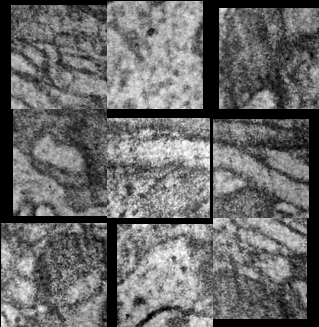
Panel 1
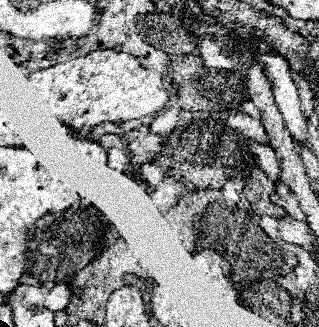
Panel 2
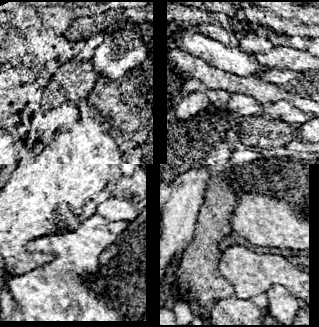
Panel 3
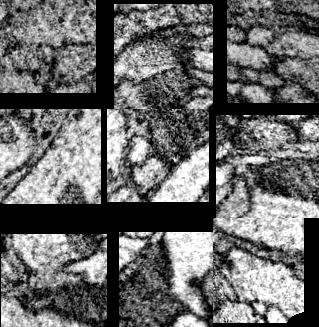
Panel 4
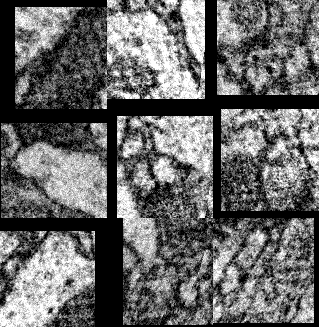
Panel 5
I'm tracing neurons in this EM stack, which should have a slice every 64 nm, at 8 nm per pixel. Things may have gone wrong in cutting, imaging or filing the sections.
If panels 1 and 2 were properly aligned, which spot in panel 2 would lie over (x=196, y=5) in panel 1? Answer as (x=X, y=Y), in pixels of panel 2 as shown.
(x=60, y=196)

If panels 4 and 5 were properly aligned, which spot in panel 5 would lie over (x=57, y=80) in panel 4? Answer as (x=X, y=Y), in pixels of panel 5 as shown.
(x=267, y=76)

